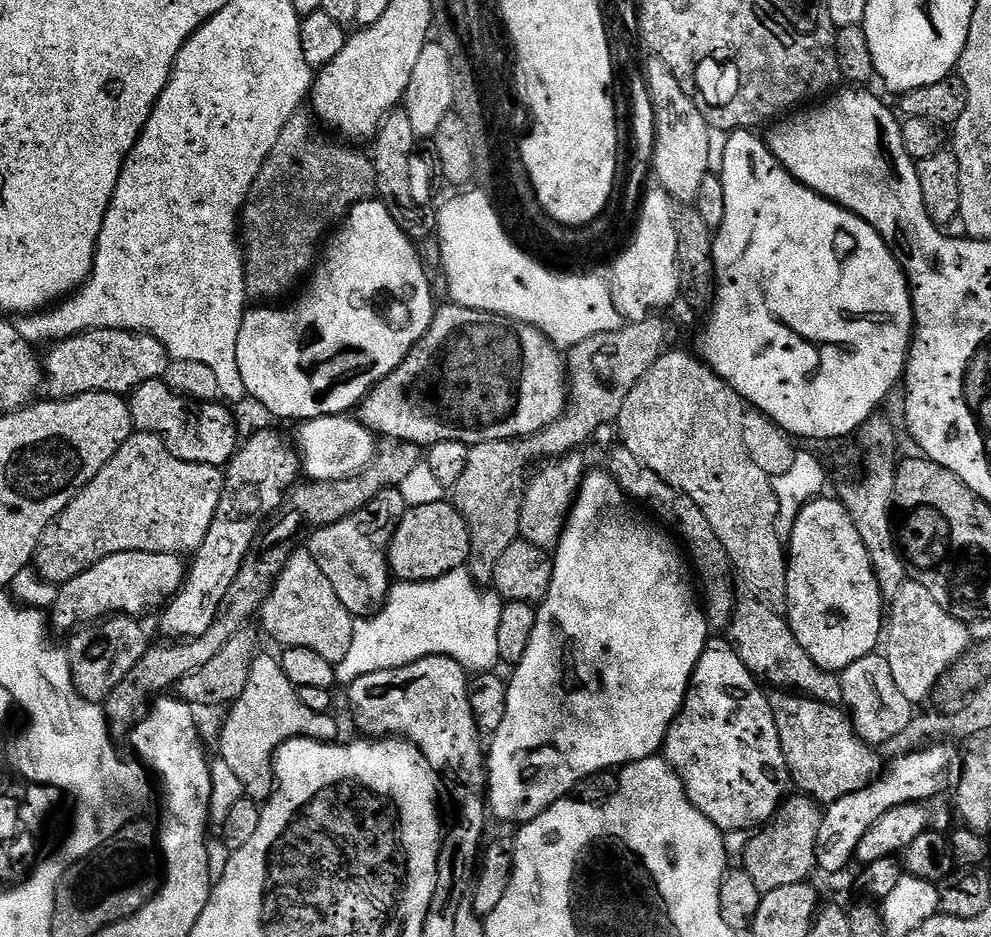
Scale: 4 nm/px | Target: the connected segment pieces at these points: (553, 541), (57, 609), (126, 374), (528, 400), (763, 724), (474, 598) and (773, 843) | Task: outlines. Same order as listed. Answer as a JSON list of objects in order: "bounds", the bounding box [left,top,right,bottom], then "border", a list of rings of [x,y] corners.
[{"bounds":[520,450,590,550],"border":[[[580,450],[570,452],[566,456],[541,463],[531,473],[526,484],[524,505],[520,515],[520,534],[534,546],[552,550],[560,543],[560,535],[564,533],[568,516],[572,513],[572,505],[580,493],[580,483],[590,468],[590,465],[584,461],[584,454]]]},{"bounds":[50,552,186,634],"border":[[[123,552],[102,558],[102,562],[90,566],[63,585],[62,598],[50,609],[51,627],[68,634],[85,622],[109,614],[144,618],[151,608],[163,609],[180,591],[186,579],[185,561],[183,564],[179,559],[183,560],[176,552]]]},{"bounds":[43,328,170,400],"border":[[[109,328],[90,330],[69,340],[61,340],[60,343],[51,345],[47,352],[48,360],[46,356],[43,361],[46,392],[49,397],[57,400],[69,400],[71,396],[81,396],[91,392],[131,394],[135,388],[146,382],[161,379],[170,363],[166,346],[162,346],[162,342],[158,342],[158,338],[148,335],[146,332],[123,332]]]},{"bounds":[358,303,568,446],"border":[[[445,303],[445,308],[437,307],[432,313],[432,321],[426,334],[412,347],[408,357],[394,369],[384,380],[380,380],[358,405],[358,419],[377,437],[389,440],[401,440],[407,444],[431,446],[438,442],[453,440],[466,445],[482,442],[498,442],[499,440],[522,440],[525,436],[533,436],[550,426],[564,415],[568,408],[568,369],[561,349],[557,348],[544,332],[540,332],[529,324],[518,324],[505,316],[495,316],[492,312],[479,312],[463,308],[461,304]]]},{"bounds":[663,639,790,833],"border":[[[709,639],[708,647],[700,655],[700,660],[696,663],[696,668],[692,672],[692,683],[688,690],[688,696],[684,699],[684,705],[681,706],[679,714],[676,715],[676,721],[668,727],[668,737],[664,739],[663,759],[667,760],[672,769],[680,775],[680,781],[684,783],[684,789],[688,791],[688,797],[692,805],[698,810],[702,810],[702,814],[706,814],[706,818],[710,818],[710,822],[714,822],[714,826],[718,826],[723,833],[755,829],[757,826],[771,821],[777,815],[778,809],[785,799],[784,791],[790,788],[788,760],[784,757],[784,747],[778,738],[778,726],[774,724],[772,707],[768,705],[768,696],[763,690],[765,691],[761,681],[753,676],[752,672],[742,662],[742,658],[738,658],[738,654],[733,650],[727,639]]]},{"bounds":[336,567,504,686],"border":[[[467,567],[463,568],[456,568],[450,574],[446,574],[445,576],[439,576],[437,580],[402,580],[396,583],[393,583],[392,588],[388,592],[388,600],[385,602],[383,608],[380,609],[378,612],[372,613],[370,616],[366,616],[363,618],[356,618],[353,619],[352,622],[352,637],[350,638],[350,651],[346,654],[346,658],[342,658],[342,662],[336,665],[336,679],[339,681],[341,685],[350,686],[354,681],[358,678],[362,678],[366,674],[374,674],[378,670],[386,670],[387,668],[397,668],[398,666],[406,666],[410,662],[414,662],[415,660],[421,660],[422,658],[426,658],[427,656],[449,656],[450,658],[454,658],[454,662],[458,662],[461,666],[467,670],[469,673],[472,674],[479,674],[479,673],[491,673],[493,669],[496,668],[495,664],[499,665],[501,663],[500,655],[498,654],[498,618],[502,618],[502,610],[504,609],[504,604],[502,603],[499,596],[496,595],[495,591],[487,590],[488,592],[483,592],[482,589],[476,585],[476,580],[474,577],[468,573],[469,569]]]},{"bounds":[743,794,821,894],"border":[[[796,794],[796,797],[790,800],[783,805],[782,812],[788,816],[808,816],[804,820],[804,832],[800,828],[795,828],[790,821],[776,818],[765,823],[745,848],[743,871],[748,872],[750,878],[754,878],[754,886],[758,886],[761,894],[778,890],[778,886],[805,883],[809,879],[808,871],[817,867],[816,839],[820,833],[817,817],[821,815],[821,805],[811,796],[803,794]]]}]

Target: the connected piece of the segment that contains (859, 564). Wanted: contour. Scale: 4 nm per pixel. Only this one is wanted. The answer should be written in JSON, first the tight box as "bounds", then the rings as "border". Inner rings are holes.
{"bounds":[786,498,886,674],"border":[[[817,498],[805,505],[797,516],[793,530],[786,540],[788,557],[788,611],[786,619],[794,638],[798,638],[798,646],[814,658],[814,662],[822,670],[843,674],[858,658],[866,658],[877,651],[886,628],[886,601],[880,593],[878,578],[874,566],[870,562],[870,554],[839,499],[824,500]]]}

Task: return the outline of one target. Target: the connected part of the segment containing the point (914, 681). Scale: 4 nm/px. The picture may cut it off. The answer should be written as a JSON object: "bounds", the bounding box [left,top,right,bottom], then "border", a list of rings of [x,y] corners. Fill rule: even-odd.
{"bounds":[884,578,972,706],"border":[[[911,578],[907,579],[898,594],[890,602],[888,610],[888,625],[884,640],[884,655],[890,663],[890,670],[893,671],[894,682],[902,690],[903,697],[908,698],[913,706],[920,706],[920,703],[931,694],[937,691],[945,673],[953,667],[971,648],[972,638],[967,630],[969,628],[963,621],[957,619],[951,613],[942,609],[938,602],[931,597],[930,590],[921,586]]]}

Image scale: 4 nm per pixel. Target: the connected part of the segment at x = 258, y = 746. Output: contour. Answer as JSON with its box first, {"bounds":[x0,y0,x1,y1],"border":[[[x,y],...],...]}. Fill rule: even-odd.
{"bounds":[222,655,340,802],"border":[[[257,655],[246,690],[229,712],[232,713],[224,720],[225,753],[222,758],[239,776],[245,793],[257,802],[267,801],[274,791],[274,757],[287,740],[305,736],[308,740],[332,742],[339,737],[336,736],[340,728],[336,725],[335,715],[310,710],[310,706],[302,702],[300,689],[292,685],[290,678],[286,678],[275,655]]]}

